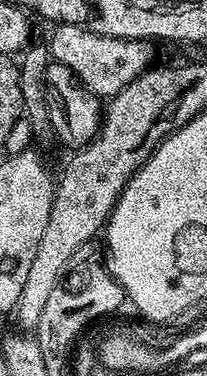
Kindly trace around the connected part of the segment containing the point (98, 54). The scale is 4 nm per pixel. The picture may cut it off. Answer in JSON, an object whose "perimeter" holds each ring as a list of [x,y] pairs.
{"perimeter":[[[56,24],[50,39],[50,56],[55,63],[66,66],[88,91],[98,98],[111,98],[134,78],[153,67],[153,45],[146,40],[119,40],[99,36],[77,24]]]}

